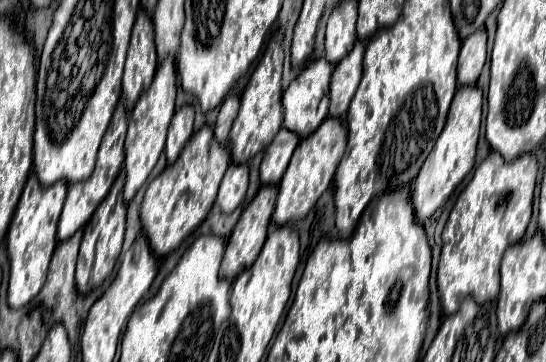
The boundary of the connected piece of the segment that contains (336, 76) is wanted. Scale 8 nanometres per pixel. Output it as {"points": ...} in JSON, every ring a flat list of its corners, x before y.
{"points":[[356,41,354,49,336,65,330,81,330,117,344,119,348,105,362,79,362,57,364,43]]}

